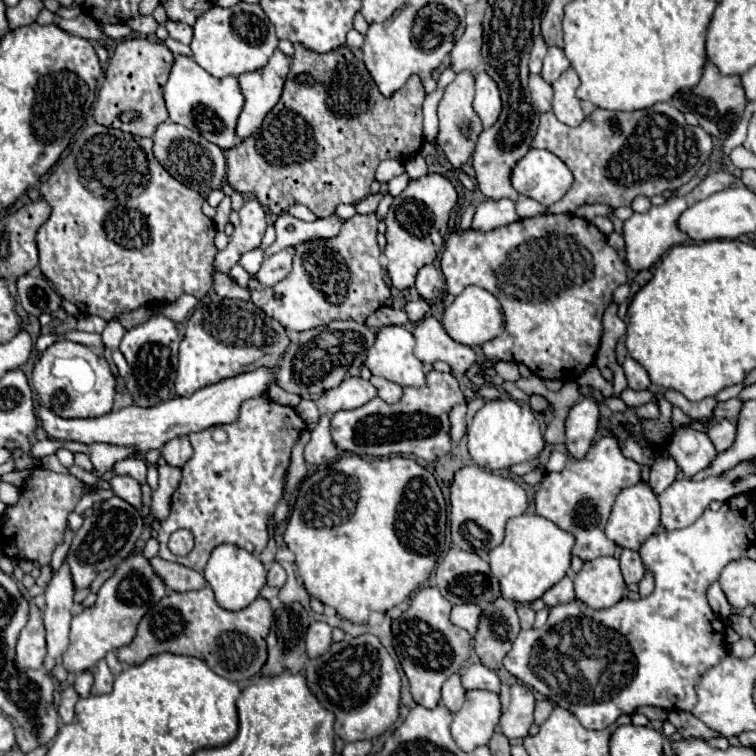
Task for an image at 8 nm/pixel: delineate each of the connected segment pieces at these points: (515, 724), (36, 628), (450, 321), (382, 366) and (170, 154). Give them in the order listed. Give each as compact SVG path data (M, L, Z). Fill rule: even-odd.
M514 684L510 686L510 706L500 718L500 730L508 738L524 738L530 730L530 724L534 722L532 712L536 698L532 690L524 684Z
M30 602L28 612L28 624L22 628L16 644L16 662L24 668L42 668L42 662L46 658L46 630L42 624L42 612L40 608Z
M468 286L464 288L462 294L456 296L456 300L444 310L442 326L448 332L448 336L460 344L466 346L482 346L484 342L496 338L504 330L504 316L502 316L502 306L500 302L486 292L480 286Z
M406 326L380 328L374 348L370 348L366 366L374 376L386 378L400 386L420 388L426 384L422 362L414 356L414 336Z
M162 122L156 128L152 140L154 140L154 156L156 156L156 160L178 182L182 182L190 190L200 192L202 196L206 196L214 188L220 188L220 184L222 184L224 176L226 176L226 164L224 164L224 154L216 144L210 142L210 148L208 148L206 138L202 138L196 132L188 130L186 126L180 126L180 124L174 124L174 122ZM192 162L194 162L194 176L192 176Z

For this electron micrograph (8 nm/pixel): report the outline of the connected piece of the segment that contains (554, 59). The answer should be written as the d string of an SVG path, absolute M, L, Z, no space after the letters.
M548 48L548 54L544 58L544 68L542 68L542 78L548 84L554 84L566 68L570 68L570 62L564 56L564 52L560 48Z

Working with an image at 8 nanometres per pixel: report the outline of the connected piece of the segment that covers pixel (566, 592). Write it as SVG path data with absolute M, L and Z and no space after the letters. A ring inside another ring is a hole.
M568 576L562 578L558 584L554 584L550 590L546 590L544 596L542 596L542 600L546 602L548 608L552 608L552 606L556 606L556 604L570 602L570 600L574 600L574 598L576 598L576 596L574 596L574 588L572 588L572 580L570 580Z

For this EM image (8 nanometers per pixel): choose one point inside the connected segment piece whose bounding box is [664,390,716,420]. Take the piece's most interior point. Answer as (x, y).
(696, 410)

